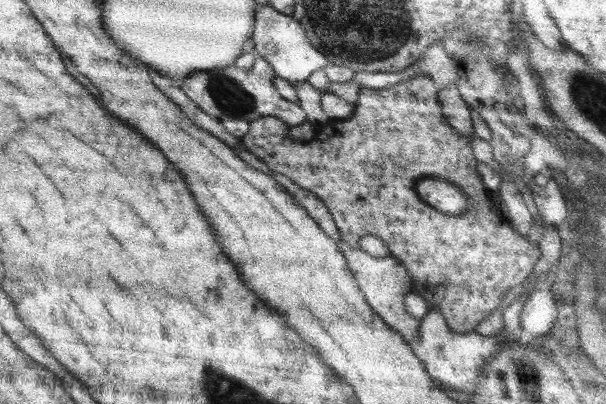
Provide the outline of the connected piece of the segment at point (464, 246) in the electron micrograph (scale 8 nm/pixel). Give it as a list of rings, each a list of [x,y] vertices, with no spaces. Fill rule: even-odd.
[[[413,75],[413,77],[409,77],[409,79],[405,81],[381,89],[360,87],[353,114],[348,119],[330,119],[323,124],[319,124],[315,136],[310,141],[297,144],[297,141],[293,141],[293,139],[289,137],[291,127],[285,121],[271,115],[252,120],[247,134],[239,139],[244,145],[244,148],[247,148],[249,152],[253,152],[259,160],[263,160],[272,171],[288,176],[294,183],[301,185],[301,187],[317,195],[317,197],[327,205],[329,213],[331,213],[331,217],[333,217],[335,221],[335,227],[339,229],[341,239],[349,244],[349,246],[357,249],[361,248],[359,243],[361,243],[361,239],[367,235],[381,238],[393,256],[397,257],[404,268],[407,269],[407,272],[409,272],[411,282],[413,282],[413,292],[419,294],[419,296],[423,296],[423,298],[427,300],[429,310],[441,312],[443,318],[445,318],[449,328],[451,328],[453,332],[465,334],[476,331],[477,326],[479,326],[491,312],[495,312],[495,310],[499,308],[503,296],[505,296],[513,286],[521,284],[521,282],[524,282],[528,276],[532,274],[536,266],[535,264],[542,252],[538,246],[531,245],[527,237],[519,234],[510,223],[503,224],[506,219],[504,214],[501,213],[501,211],[497,211],[497,209],[493,209],[493,192],[486,189],[485,185],[483,185],[483,181],[481,181],[479,173],[477,173],[478,162],[475,156],[473,156],[473,148],[469,146],[469,138],[467,138],[467,136],[461,136],[459,132],[453,131],[453,128],[448,126],[449,124],[447,124],[447,120],[445,120],[445,116],[443,116],[441,110],[441,104],[439,104],[439,100],[437,100],[437,93],[438,86],[429,75]],[[427,177],[441,178],[441,180],[447,180],[447,182],[455,184],[455,186],[467,196],[467,200],[471,202],[471,207],[461,214],[451,216],[429,206],[425,201],[421,200],[416,191],[419,180]]]

